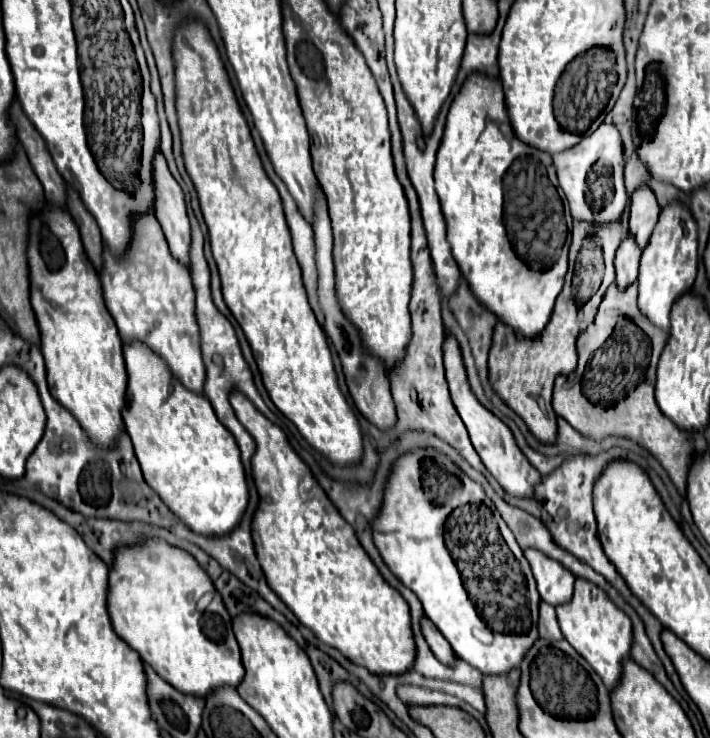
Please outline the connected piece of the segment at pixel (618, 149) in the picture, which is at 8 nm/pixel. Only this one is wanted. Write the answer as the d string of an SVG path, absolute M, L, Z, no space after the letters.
M601 124L593 134L585 136L577 146L553 156L559 186L563 188L571 216L589 226L613 224L621 218L627 204L627 192L623 186L623 144L619 132L611 124Z

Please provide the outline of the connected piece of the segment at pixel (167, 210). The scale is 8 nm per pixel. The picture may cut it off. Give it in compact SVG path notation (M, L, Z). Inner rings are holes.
M163 154L155 156L155 216L163 228L171 254L191 270L191 224L185 208L185 196L171 176Z

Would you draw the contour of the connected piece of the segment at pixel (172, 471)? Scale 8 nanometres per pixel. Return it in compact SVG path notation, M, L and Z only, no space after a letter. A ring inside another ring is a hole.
M131 344L123 348L125 366L127 366L127 406L123 410L123 422L127 434L133 442L135 456L141 464L145 482L159 494L165 506L195 534L221 538L235 530L249 504L249 488L245 480L245 470L241 464L241 454L235 438L229 430L217 420L209 400L199 396L179 384L163 366L163 360L157 354L151 354L143 344Z

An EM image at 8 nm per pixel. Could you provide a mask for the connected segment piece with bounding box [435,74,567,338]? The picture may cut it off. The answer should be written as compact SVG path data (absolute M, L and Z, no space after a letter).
M473 74L463 84L461 92L455 96L445 124L445 134L441 140L441 148L437 152L437 166L435 166L435 190L439 196L439 202L443 206L443 216L447 222L447 242L451 248L451 254L459 266L459 272L463 280L467 282L471 294L475 300L497 316L499 322L507 324L515 334L523 338L537 338L551 318L555 300L563 288L563 278L567 274L567 248L561 252L555 266L551 266L545 272L527 268L513 252L511 242L507 238L505 226L503 226L503 176L507 174L509 166L521 158L529 156L531 148L519 142L511 130L509 116L505 110L503 90L499 80L485 78L481 74Z

